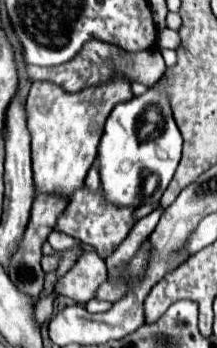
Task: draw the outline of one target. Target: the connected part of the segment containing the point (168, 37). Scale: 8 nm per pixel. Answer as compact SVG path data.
M163 29L157 37L157 49L175 49L179 43L179 37L171 29Z

